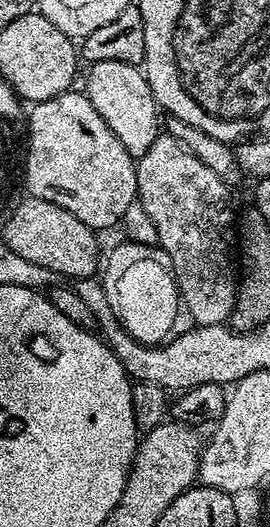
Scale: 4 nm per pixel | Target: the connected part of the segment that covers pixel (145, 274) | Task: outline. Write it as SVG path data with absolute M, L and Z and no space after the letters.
M121 240L121 245L116 245L112 250L107 250L106 260L102 265L102 282L109 299L110 305L114 309L114 315L121 321L124 330L139 341L142 345L158 345L169 340L168 329L172 325L176 304L181 301L179 287L176 286L175 275L171 265L165 260L164 251L156 245L143 245L140 242Z

